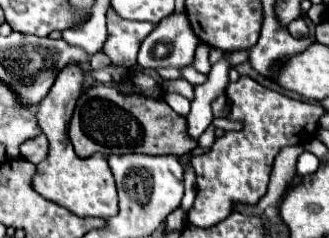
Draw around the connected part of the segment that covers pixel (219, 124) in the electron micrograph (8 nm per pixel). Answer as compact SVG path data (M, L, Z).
M227 117L224 118L214 118L213 122L214 126L218 129L222 130L241 130L243 127L243 123L241 121L233 121Z

